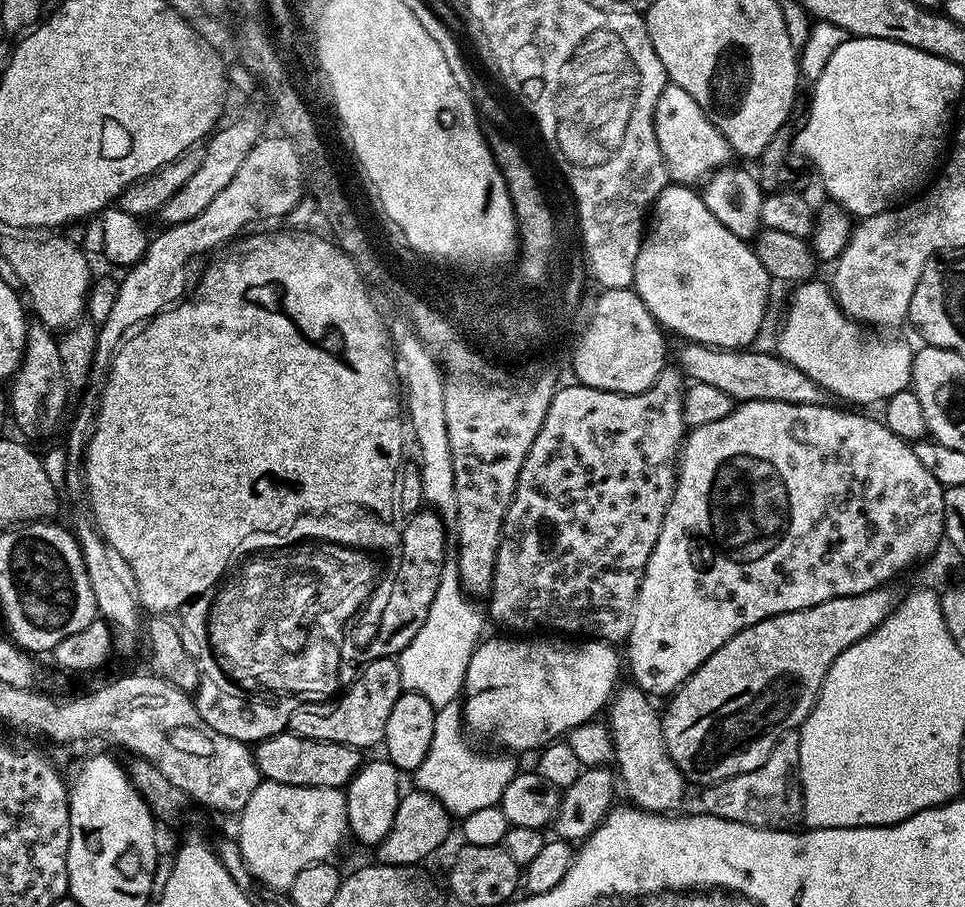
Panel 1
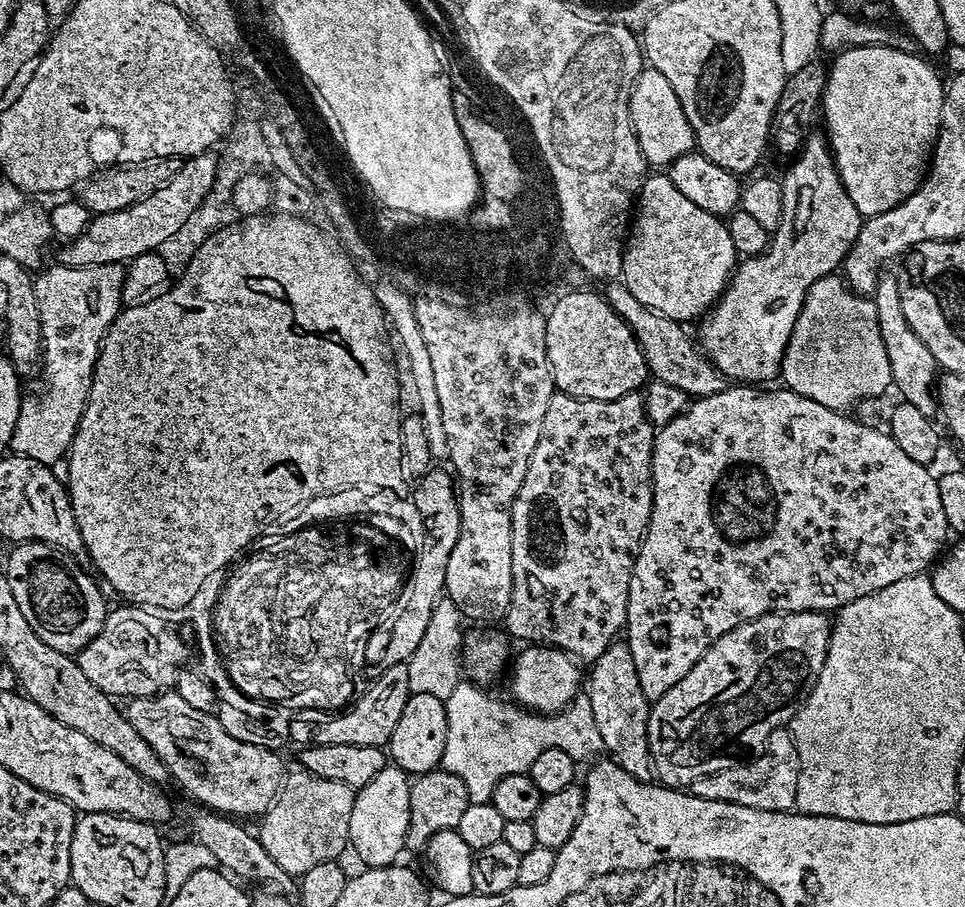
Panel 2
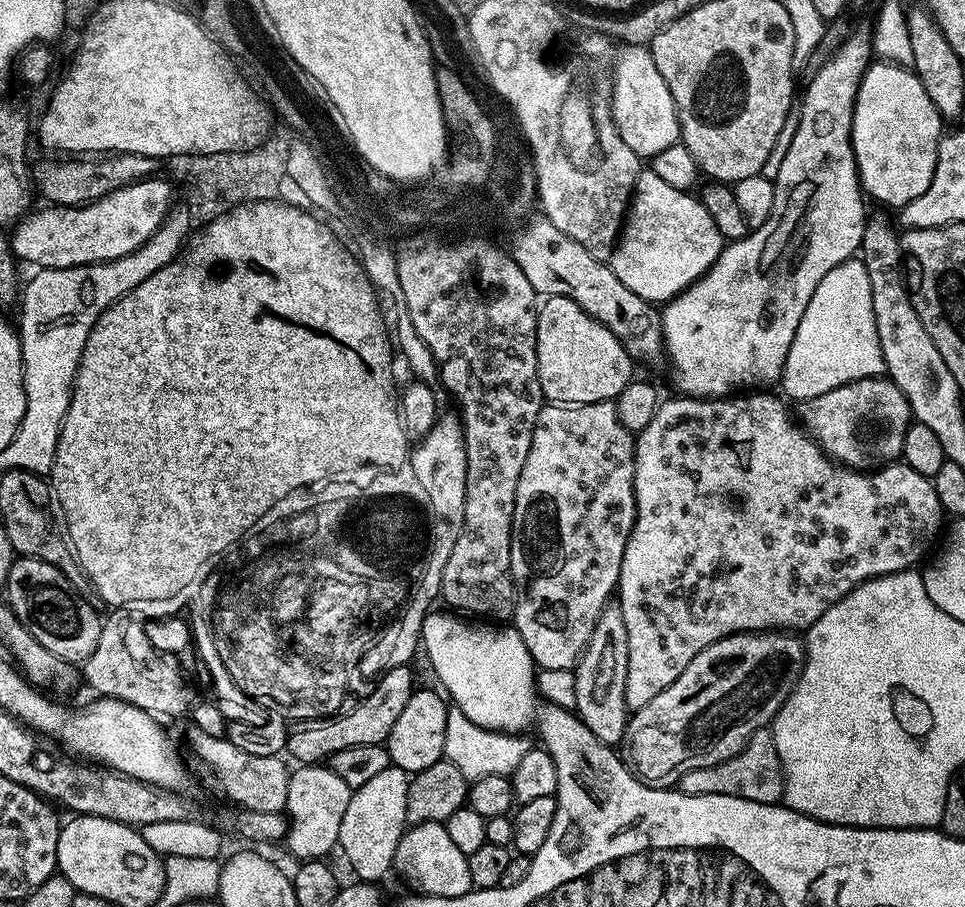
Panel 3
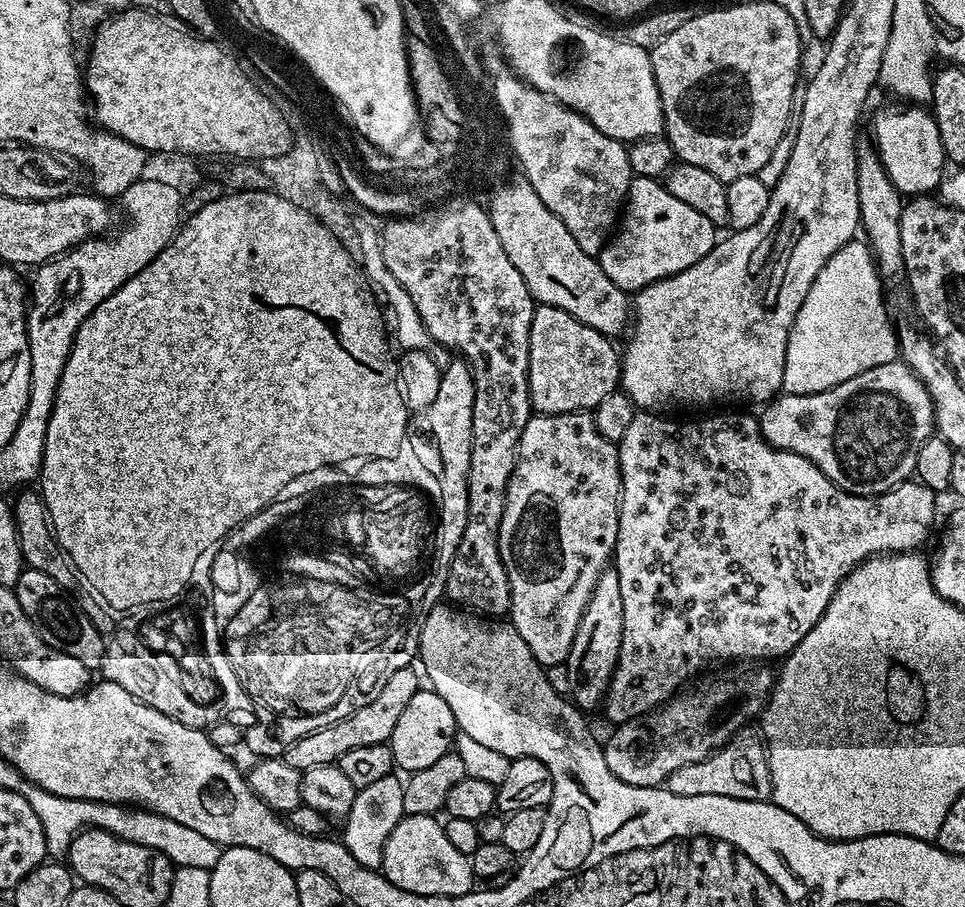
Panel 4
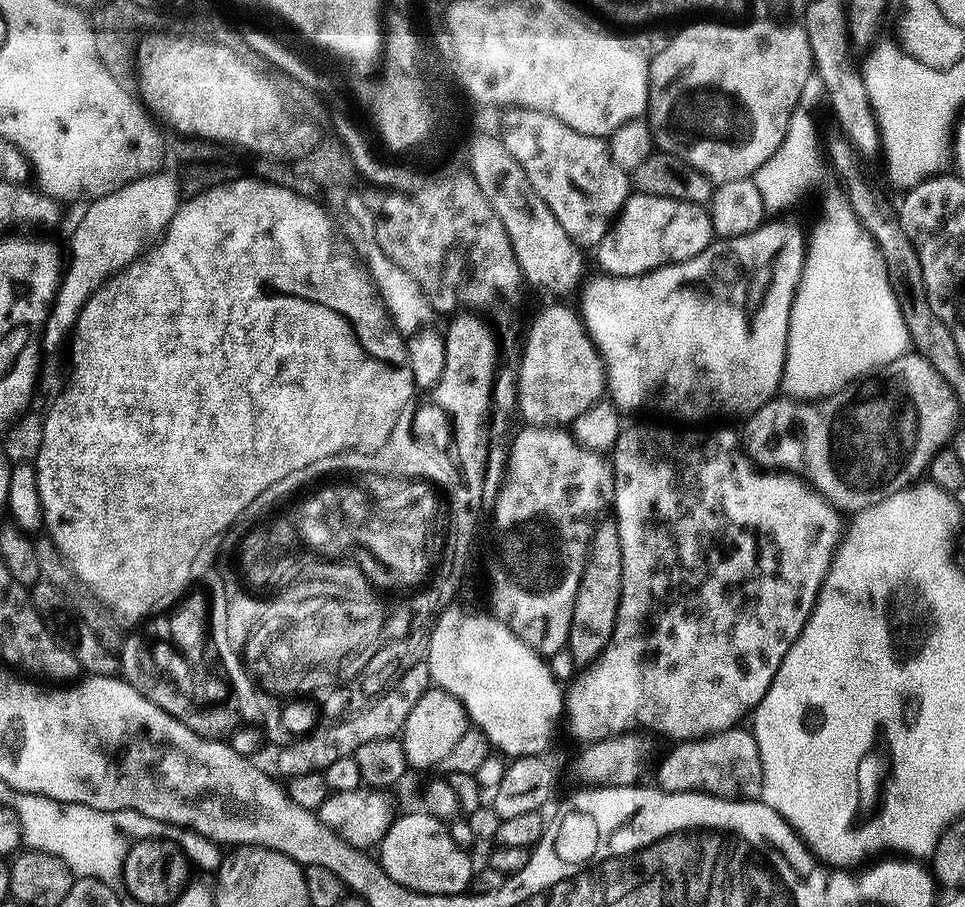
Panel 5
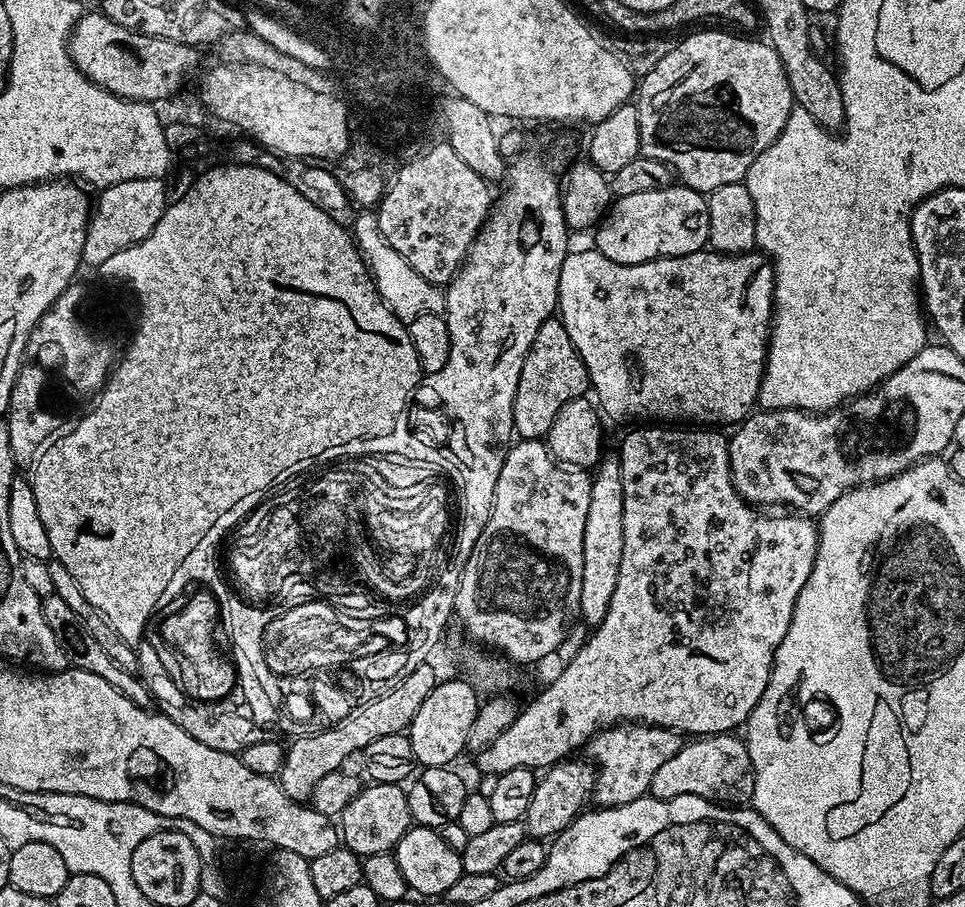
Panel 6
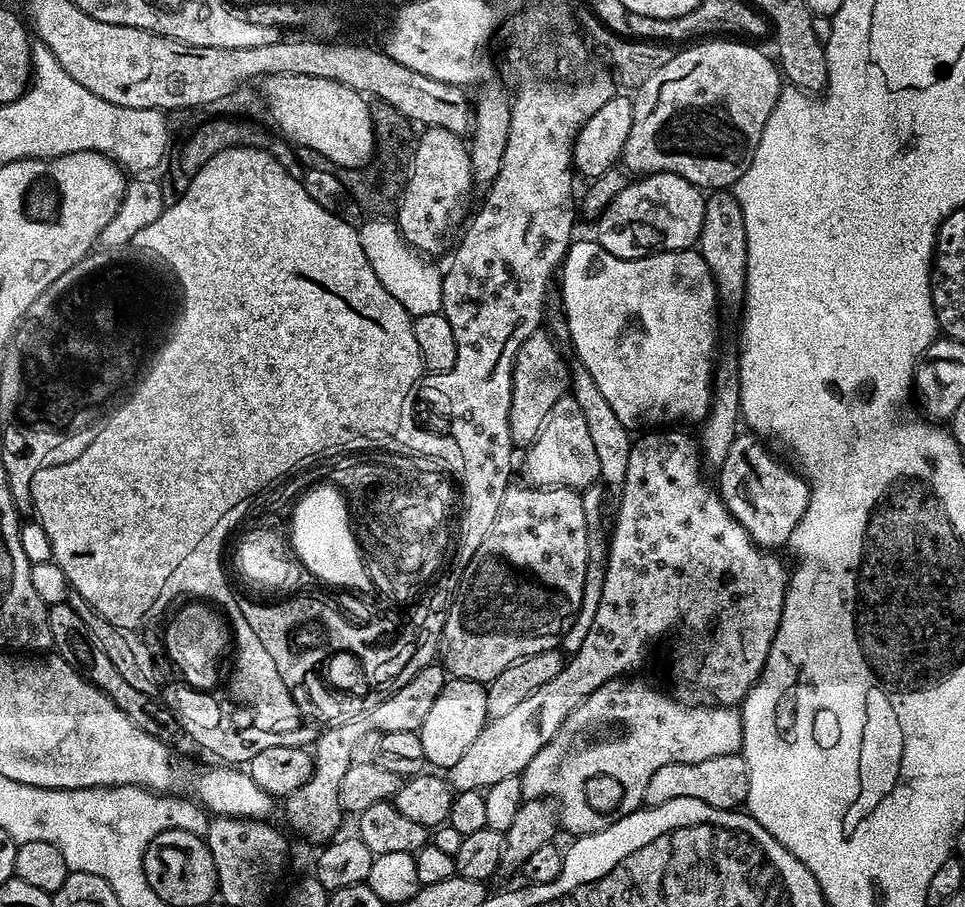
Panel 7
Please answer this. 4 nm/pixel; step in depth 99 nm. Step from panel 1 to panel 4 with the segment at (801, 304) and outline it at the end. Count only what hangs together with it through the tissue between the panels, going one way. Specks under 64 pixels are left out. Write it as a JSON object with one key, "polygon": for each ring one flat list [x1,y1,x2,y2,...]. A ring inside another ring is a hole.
{"polygon":[[853,242,842,246,838,254,828,259,814,286,810,286,810,294,806,294,796,321,792,323,784,359,785,393,793,392,805,396,811,392,825,392,835,384,841,384,843,380,862,374,862,370,897,359,898,332,896,336,891,322,888,321,880,284,882,285,882,277,876,271,876,261,872,259,872,249,867,243]]}

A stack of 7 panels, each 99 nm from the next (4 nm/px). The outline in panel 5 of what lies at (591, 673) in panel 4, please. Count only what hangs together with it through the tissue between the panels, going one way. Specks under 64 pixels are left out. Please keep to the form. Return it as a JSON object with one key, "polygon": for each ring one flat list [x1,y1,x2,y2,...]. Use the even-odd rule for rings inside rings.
{"polygon":[[604,518,596,525,592,533,592,542,588,549,588,561,582,574,582,582,578,586,578,598,574,598,574,614,570,618,570,634,566,645,567,655,572,655,572,660,579,666,593,664,606,650,610,638,614,634,614,622,618,618,618,602,622,598,622,542,620,531,615,519]]}

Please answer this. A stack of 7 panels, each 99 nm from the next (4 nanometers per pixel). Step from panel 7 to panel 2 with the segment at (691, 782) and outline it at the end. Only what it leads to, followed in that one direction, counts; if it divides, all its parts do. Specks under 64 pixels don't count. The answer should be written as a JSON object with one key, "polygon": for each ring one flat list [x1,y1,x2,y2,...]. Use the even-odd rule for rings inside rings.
{"polygon":[[787,727,777,728,770,734,766,750,742,764,735,764,721,772,706,774,690,786,692,795,707,800,721,800,738,806,750,806,754,810,791,812,796,807,800,759,796,743]]}

